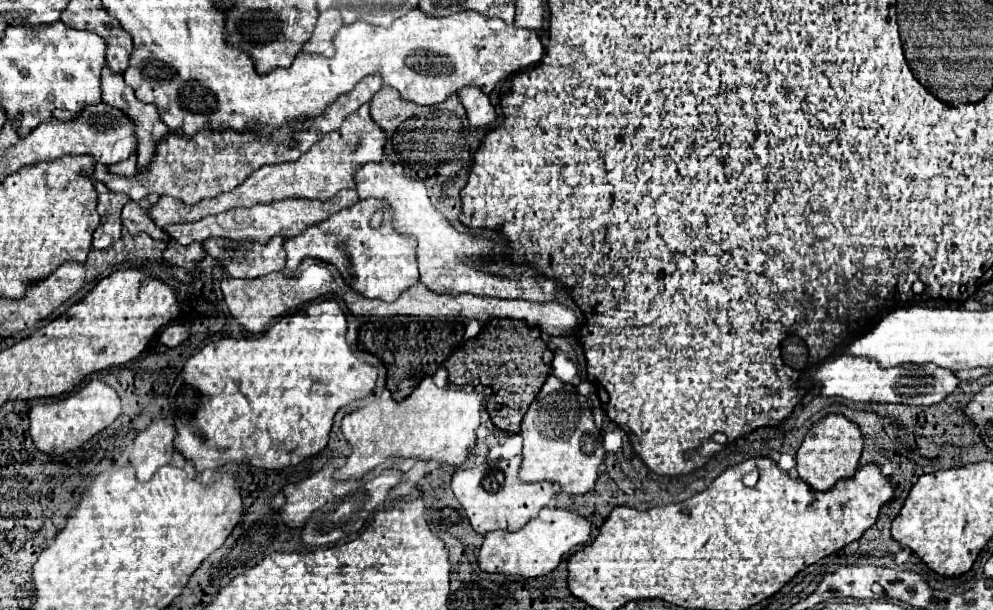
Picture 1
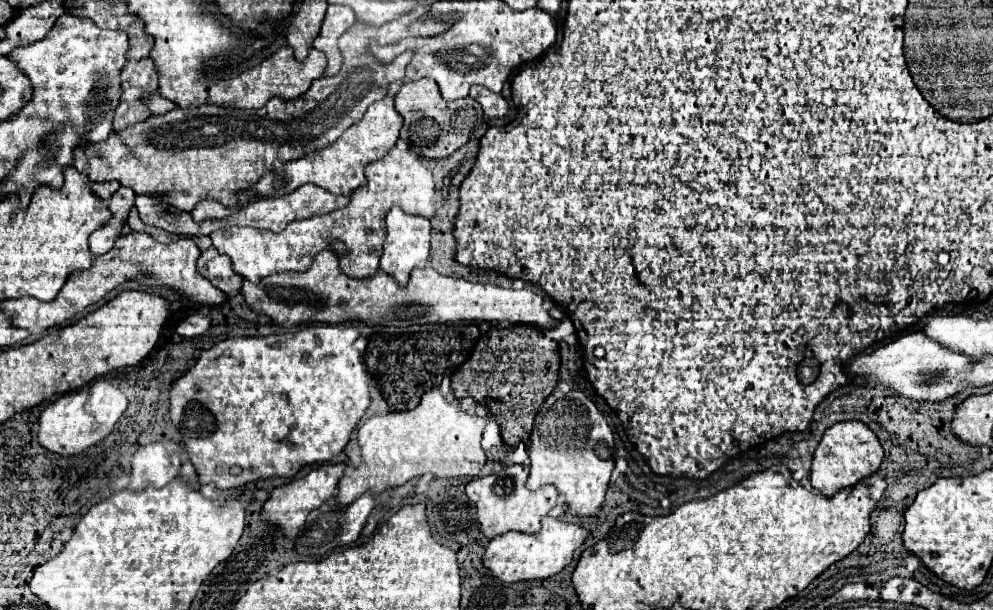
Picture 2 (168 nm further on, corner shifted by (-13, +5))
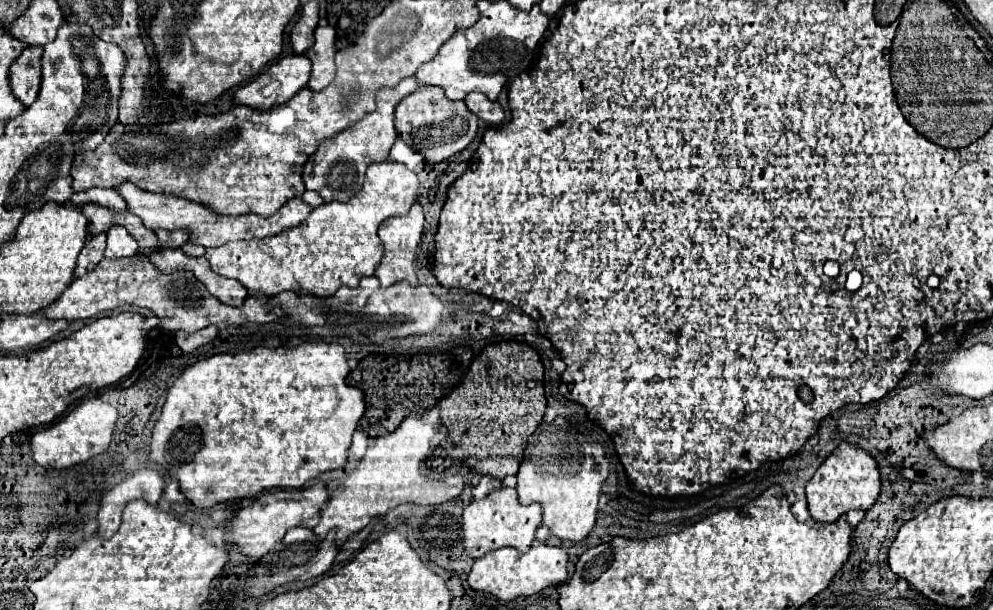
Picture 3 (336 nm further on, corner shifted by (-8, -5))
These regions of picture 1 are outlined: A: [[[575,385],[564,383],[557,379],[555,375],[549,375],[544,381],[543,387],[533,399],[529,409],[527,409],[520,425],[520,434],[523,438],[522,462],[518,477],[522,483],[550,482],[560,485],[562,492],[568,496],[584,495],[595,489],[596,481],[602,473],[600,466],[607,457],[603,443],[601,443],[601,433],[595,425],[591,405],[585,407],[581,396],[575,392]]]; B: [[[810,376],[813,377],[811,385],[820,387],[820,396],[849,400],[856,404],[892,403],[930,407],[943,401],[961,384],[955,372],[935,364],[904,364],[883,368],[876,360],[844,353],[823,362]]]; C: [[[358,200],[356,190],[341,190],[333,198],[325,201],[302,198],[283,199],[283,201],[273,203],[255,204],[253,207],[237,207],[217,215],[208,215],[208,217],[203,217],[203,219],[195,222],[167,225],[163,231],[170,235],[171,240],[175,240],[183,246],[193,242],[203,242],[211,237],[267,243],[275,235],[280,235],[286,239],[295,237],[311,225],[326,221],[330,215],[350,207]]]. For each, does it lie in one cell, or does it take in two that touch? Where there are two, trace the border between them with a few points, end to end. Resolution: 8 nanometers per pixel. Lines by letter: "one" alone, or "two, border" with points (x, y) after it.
A: one
B: one
C: one

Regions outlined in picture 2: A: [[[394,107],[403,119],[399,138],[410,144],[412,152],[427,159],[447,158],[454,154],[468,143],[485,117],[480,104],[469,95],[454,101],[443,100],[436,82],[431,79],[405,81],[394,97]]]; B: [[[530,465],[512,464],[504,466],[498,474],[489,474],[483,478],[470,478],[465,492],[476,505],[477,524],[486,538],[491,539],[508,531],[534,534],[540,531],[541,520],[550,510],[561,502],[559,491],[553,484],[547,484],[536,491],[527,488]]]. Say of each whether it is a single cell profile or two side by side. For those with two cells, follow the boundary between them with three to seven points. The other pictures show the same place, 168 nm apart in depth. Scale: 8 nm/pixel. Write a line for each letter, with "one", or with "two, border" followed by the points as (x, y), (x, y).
A: one
B: one

